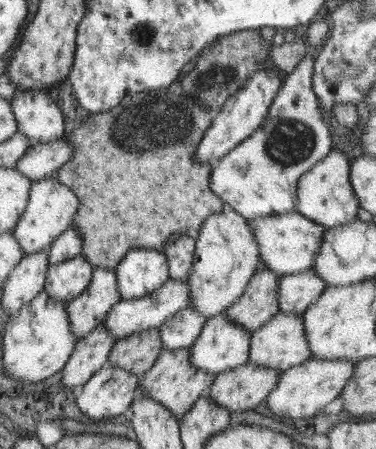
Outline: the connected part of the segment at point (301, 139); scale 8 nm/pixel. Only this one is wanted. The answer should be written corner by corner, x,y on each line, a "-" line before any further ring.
306,54
295,71
286,76
261,127
211,168
211,191
249,221
295,211
299,178
332,151
332,135
321,118
312,88
314,58

